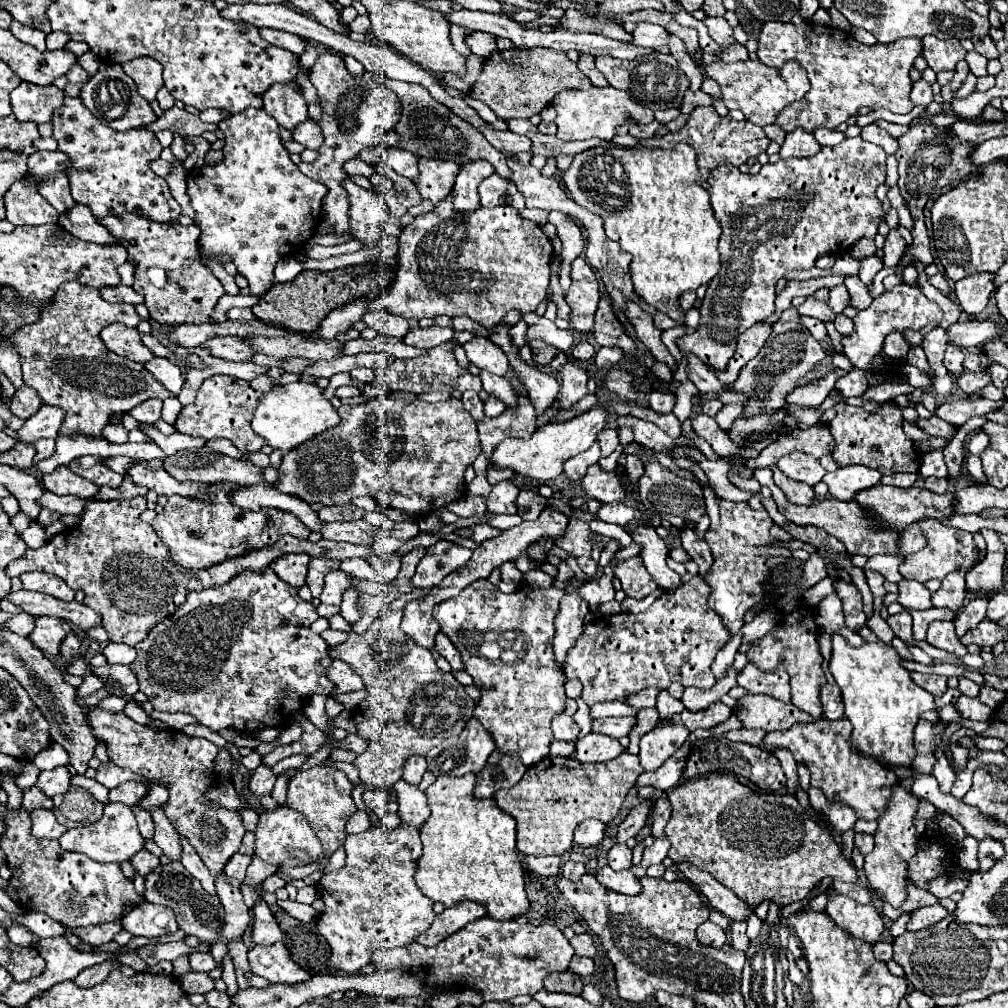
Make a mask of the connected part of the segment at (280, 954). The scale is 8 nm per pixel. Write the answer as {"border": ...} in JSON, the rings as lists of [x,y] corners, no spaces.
{"border":[[[284,942],[272,944],[272,946],[254,946],[248,952],[250,968],[256,976],[266,978],[268,982],[306,982],[310,980],[310,974],[302,970],[296,962],[292,962]]]}

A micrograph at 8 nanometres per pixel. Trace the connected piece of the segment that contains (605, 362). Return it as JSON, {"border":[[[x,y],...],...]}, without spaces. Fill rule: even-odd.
{"border":[[[598,348],[596,356],[594,356],[594,364],[598,368],[612,368],[614,364],[620,362],[622,356],[624,356],[624,352],[620,348]]]}

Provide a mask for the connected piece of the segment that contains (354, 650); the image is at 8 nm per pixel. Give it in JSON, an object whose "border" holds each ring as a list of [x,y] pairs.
{"border":[[[402,610],[380,614],[364,634],[352,632],[344,644],[328,650],[332,658],[346,660],[366,684],[368,698],[358,706],[354,722],[358,734],[368,738],[370,744],[356,756],[354,766],[362,782],[382,790],[390,790],[400,780],[400,770],[408,756],[426,756],[446,736],[458,736],[476,706],[452,672],[438,670],[430,650],[416,646],[404,636],[400,620]]]}

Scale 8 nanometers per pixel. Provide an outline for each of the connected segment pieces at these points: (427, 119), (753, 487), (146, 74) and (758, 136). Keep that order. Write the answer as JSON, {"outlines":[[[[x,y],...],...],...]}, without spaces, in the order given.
{"outlines":[[[[382,76],[378,82],[394,90],[402,104],[402,116],[394,128],[396,134],[400,136],[396,146],[406,148],[418,158],[426,156],[426,158],[454,160],[460,166],[474,160],[488,160],[496,168],[498,176],[510,180],[510,168],[508,168],[506,156],[500,150],[496,150],[474,126],[466,124],[466,120],[462,120],[460,116],[454,116],[454,112],[450,112],[450,108],[446,108],[444,104],[434,102],[434,98],[430,96],[430,92],[426,92],[426,88],[422,88],[420,84],[406,84],[388,76]]],[[[729,471],[728,478],[735,486],[744,491],[755,493],[759,492],[761,489],[761,485],[754,478],[744,479],[732,471]]],[[[134,58],[126,66],[122,66],[124,72],[136,82],[138,92],[148,102],[156,100],[156,92],[164,86],[162,82],[162,64],[154,58]]],[[[696,106],[686,122],[686,126],[676,132],[676,134],[666,134],[666,136],[660,136],[660,138],[648,138],[648,140],[638,140],[638,146],[644,146],[644,148],[672,148],[674,144],[678,142],[686,142],[694,148],[696,152],[696,160],[698,160],[698,168],[700,168],[700,174],[702,174],[702,186],[706,186],[706,180],[710,176],[710,172],[722,164],[734,164],[734,166],[740,166],[744,164],[748,158],[752,156],[758,156],[762,152],[766,152],[770,140],[768,136],[764,134],[764,130],[748,120],[732,120],[730,116],[720,116],[712,106]]]]}

